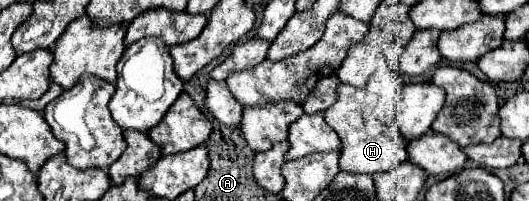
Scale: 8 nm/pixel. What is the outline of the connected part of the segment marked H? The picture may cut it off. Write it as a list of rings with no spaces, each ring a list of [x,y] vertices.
[[[391,68],[377,70],[365,90],[357,90],[347,84],[339,84],[337,88],[337,102],[325,110],[325,122],[339,134],[341,140],[341,158],[339,166],[343,172],[353,172],[353,174],[369,174],[373,176],[375,172],[389,172],[403,160],[407,160],[405,146],[407,142],[401,138],[401,132],[387,122],[385,110],[391,110],[391,106],[397,100],[401,82],[399,74],[395,74]]]

